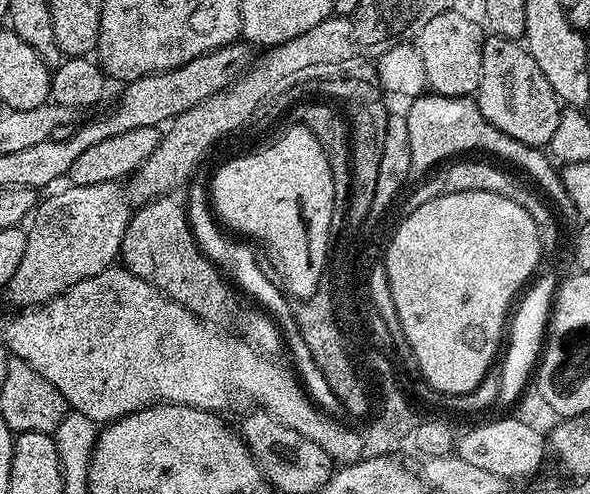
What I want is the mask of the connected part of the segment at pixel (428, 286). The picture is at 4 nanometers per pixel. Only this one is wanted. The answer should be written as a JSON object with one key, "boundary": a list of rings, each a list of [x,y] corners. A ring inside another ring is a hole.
{"boundary":[[[446,192],[446,198],[443,200],[436,200],[435,202],[426,202],[425,208],[421,208],[417,212],[417,216],[412,216],[409,219],[409,224],[405,224],[401,228],[400,234],[395,234],[395,243],[393,243],[393,252],[389,252],[389,276],[393,276],[393,296],[395,297],[395,303],[397,308],[401,308],[401,315],[399,316],[399,322],[402,324],[403,334],[406,335],[406,342],[409,345],[409,348],[412,352],[412,359],[417,360],[417,368],[419,371],[425,375],[425,380],[434,388],[435,391],[441,392],[440,394],[448,393],[462,393],[469,392],[473,388],[479,386],[480,382],[487,373],[490,372],[490,369],[494,367],[495,362],[493,362],[493,355],[498,352],[503,344],[503,333],[507,328],[507,317],[510,315],[511,309],[514,307],[515,301],[518,299],[519,293],[530,283],[533,271],[537,268],[537,263],[543,259],[543,253],[541,251],[541,239],[537,233],[537,227],[535,222],[531,218],[531,214],[527,214],[527,210],[523,210],[523,206],[519,206],[515,202],[511,202],[511,198],[503,198],[499,194],[491,194],[490,192]]]}

